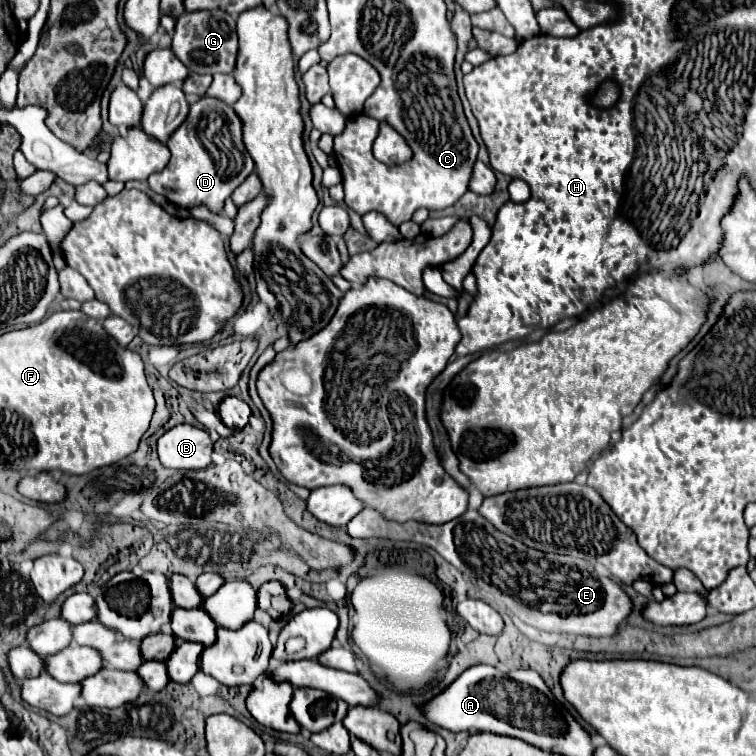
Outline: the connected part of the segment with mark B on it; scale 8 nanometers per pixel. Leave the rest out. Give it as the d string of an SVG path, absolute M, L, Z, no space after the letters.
M176 425L158 439L158 459L168 469L204 469L210 465L212 439L194 425Z

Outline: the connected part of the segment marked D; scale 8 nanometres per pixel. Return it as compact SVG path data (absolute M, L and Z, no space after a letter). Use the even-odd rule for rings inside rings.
M210 97L198 99L188 113L188 121L184 121L172 135L172 141L168 141L172 153L170 163L164 171L148 177L148 187L178 207L190 209L204 205L212 213L222 213L224 201L254 171L254 161L248 157L240 133L230 129L234 125L240 125L240 121L232 107Z

